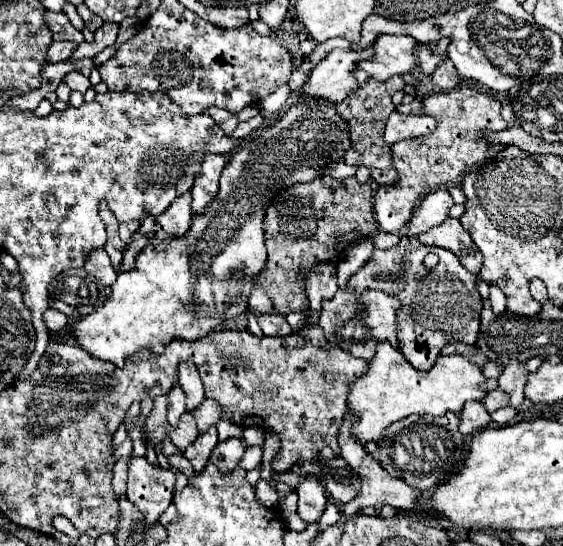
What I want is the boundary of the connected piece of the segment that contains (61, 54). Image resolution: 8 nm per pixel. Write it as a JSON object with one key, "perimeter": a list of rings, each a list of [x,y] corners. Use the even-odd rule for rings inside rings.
{"perimeter":[[[52,42],[50,48],[48,48],[48,62],[64,62],[64,60],[68,60],[74,48],[76,48],[74,42]]]}

